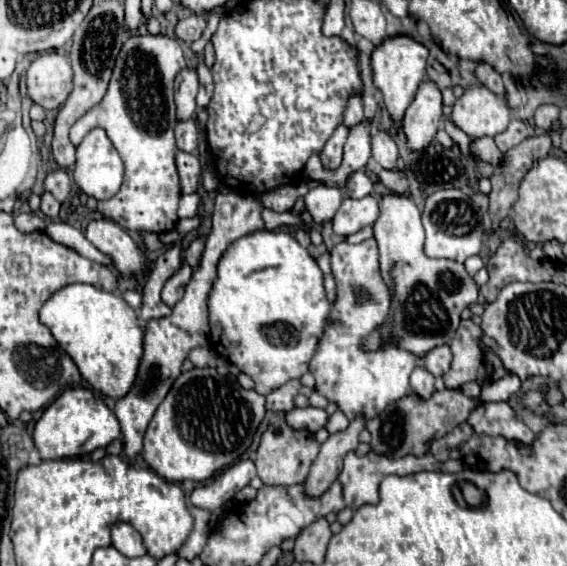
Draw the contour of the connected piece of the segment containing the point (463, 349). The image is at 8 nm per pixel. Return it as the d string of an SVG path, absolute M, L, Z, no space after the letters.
M462 321L456 337L450 343L452 349L452 365L444 375L444 383L448 389L458 389L466 383L468 377L476 375L476 367L482 365L482 353L476 339L482 335L482 329L474 321Z

